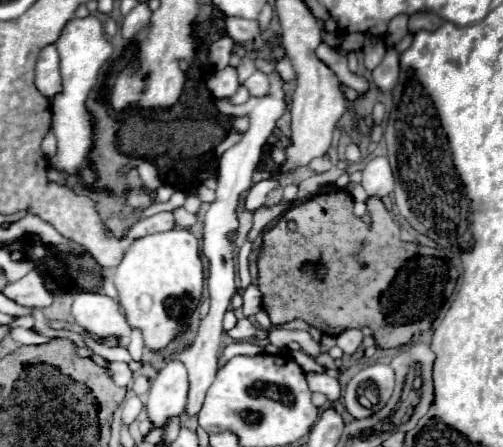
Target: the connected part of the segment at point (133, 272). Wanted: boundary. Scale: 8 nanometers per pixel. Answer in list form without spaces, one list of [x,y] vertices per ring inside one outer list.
[[[182,227],[136,239],[116,267],[114,285],[120,305],[132,329],[140,329],[144,345],[160,353],[178,333],[188,329],[188,321],[200,303],[204,289],[204,265],[200,259],[198,239]]]

